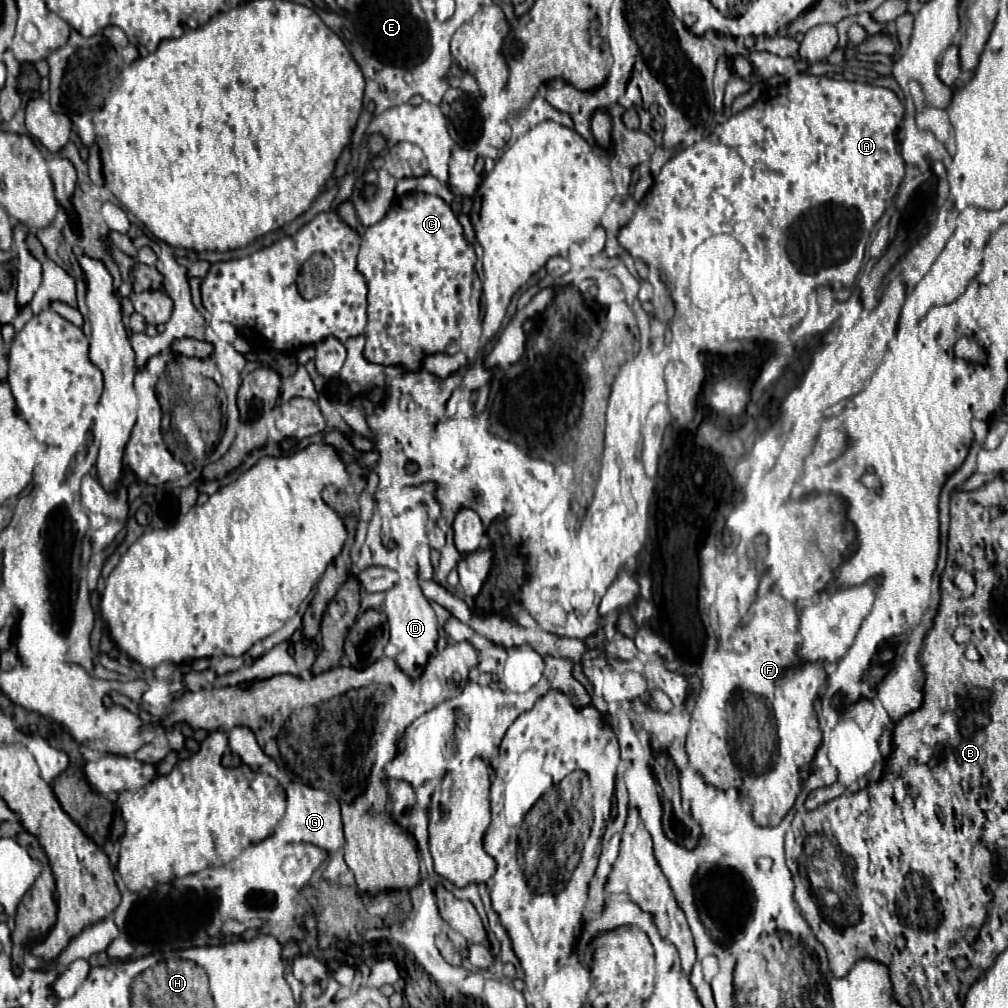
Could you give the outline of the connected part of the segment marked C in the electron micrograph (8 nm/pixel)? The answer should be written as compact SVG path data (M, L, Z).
M406 193L394 199L390 213L362 235L358 269L368 281L368 325L366 359L382 365L400 363L408 369L420 369L418 361L426 353L458 351L460 329L472 313L470 293L476 253L464 237L454 211L438 195Z

